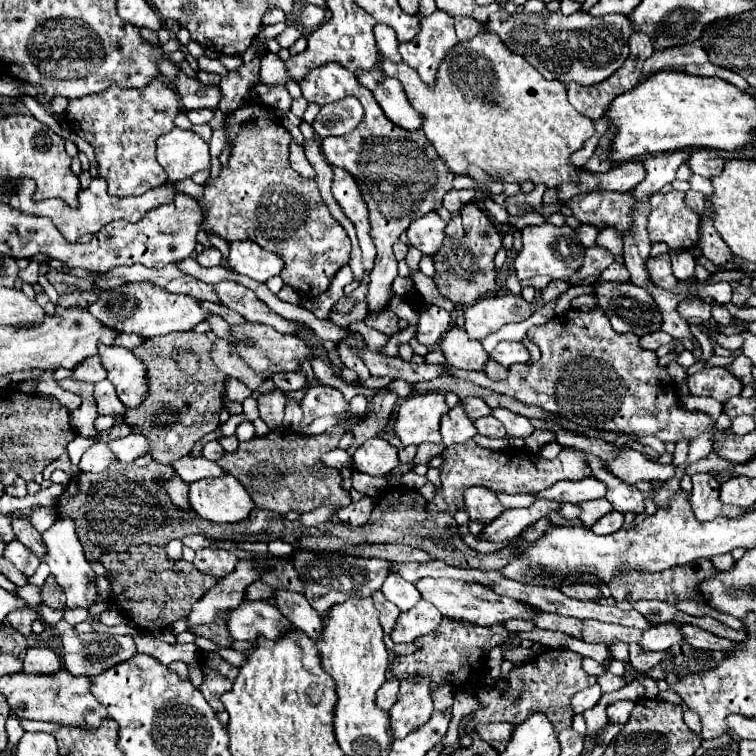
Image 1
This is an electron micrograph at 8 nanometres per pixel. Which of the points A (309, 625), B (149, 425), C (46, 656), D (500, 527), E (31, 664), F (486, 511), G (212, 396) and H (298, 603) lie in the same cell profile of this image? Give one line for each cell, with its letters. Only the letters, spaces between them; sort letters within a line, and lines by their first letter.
A H
B G
C E
D
F

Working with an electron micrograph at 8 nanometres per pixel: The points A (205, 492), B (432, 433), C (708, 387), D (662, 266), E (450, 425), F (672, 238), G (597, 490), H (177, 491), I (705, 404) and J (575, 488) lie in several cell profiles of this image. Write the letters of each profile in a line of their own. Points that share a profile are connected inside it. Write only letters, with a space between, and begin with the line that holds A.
A
B
C
D
E
F
G J
H
I

